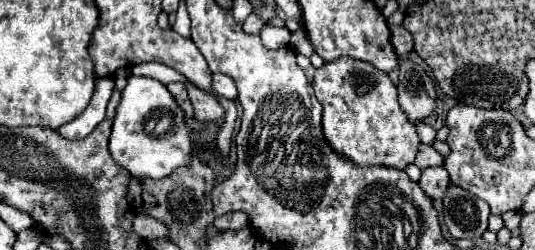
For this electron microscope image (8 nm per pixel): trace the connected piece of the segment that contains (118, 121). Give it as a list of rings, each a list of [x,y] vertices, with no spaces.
[[[130,76],[122,90],[120,106],[112,122],[110,154],[116,164],[126,168],[134,178],[164,178],[174,168],[186,166],[194,152],[194,140],[184,124],[184,112],[178,108],[166,86],[154,78]]]

